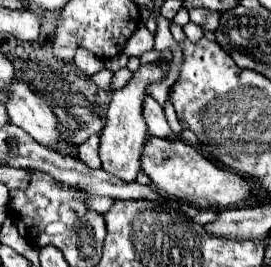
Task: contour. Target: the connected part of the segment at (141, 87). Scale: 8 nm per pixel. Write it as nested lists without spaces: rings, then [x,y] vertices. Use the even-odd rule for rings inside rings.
[[[166,62],[162,64],[142,64],[138,72],[132,74],[132,80],[122,88],[112,92],[112,102],[106,114],[106,126],[100,134],[100,160],[102,170],[120,178],[122,182],[134,182],[140,172],[140,154],[146,142],[146,124],[142,118],[142,100],[146,98],[146,86],[152,82],[164,80]]]

